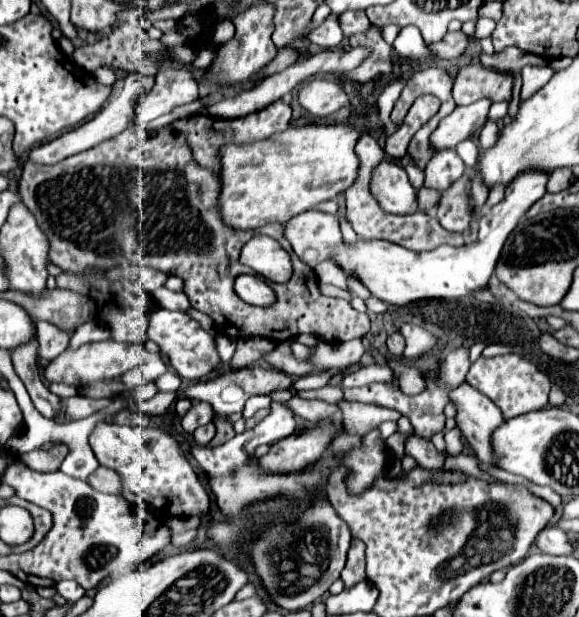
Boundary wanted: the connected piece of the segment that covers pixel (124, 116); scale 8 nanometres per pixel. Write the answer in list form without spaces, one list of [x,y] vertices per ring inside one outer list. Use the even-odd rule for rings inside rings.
[[[135,73],[127,75],[121,93],[117,97],[109,97],[109,101],[99,109],[99,113],[91,121],[87,121],[87,123],[83,123],[83,125],[79,125],[79,127],[63,133],[61,137],[53,139],[49,143],[43,143],[43,145],[31,149],[31,153],[27,155],[27,161],[37,163],[37,165],[55,165],[55,163],[59,163],[59,161],[63,161],[63,159],[67,159],[67,157],[71,157],[75,153],[81,153],[85,149],[91,149],[91,147],[99,145],[101,141],[119,135],[121,131],[125,131],[133,123],[133,103],[137,103],[137,99],[143,93],[145,93],[143,77],[141,75],[135,75]]]

